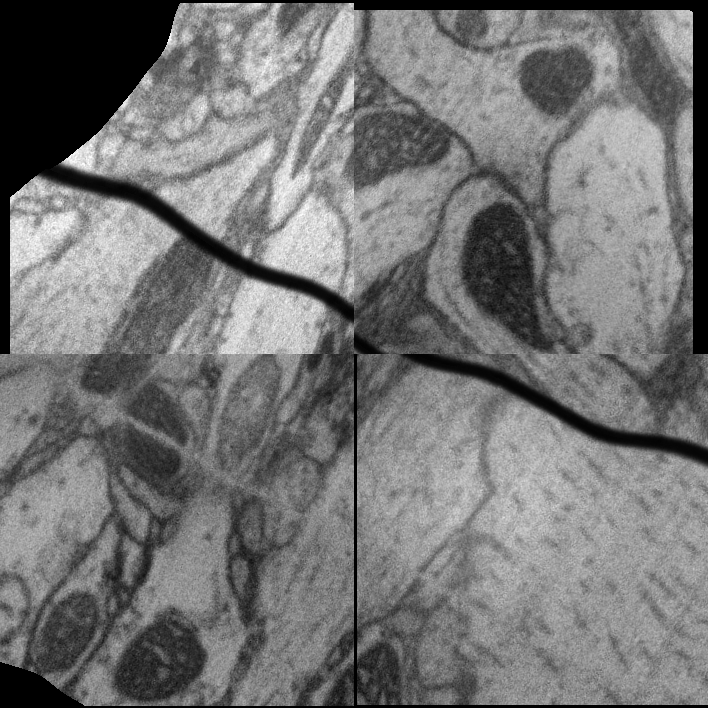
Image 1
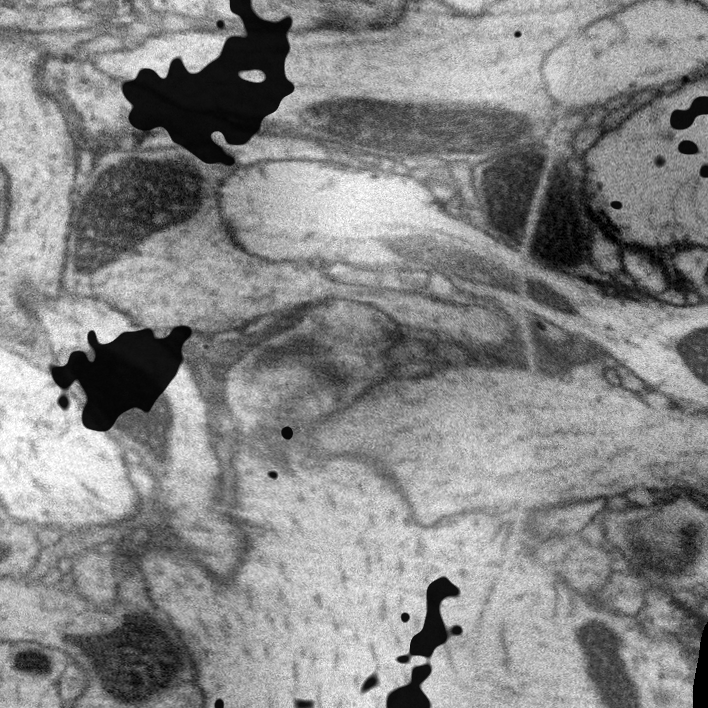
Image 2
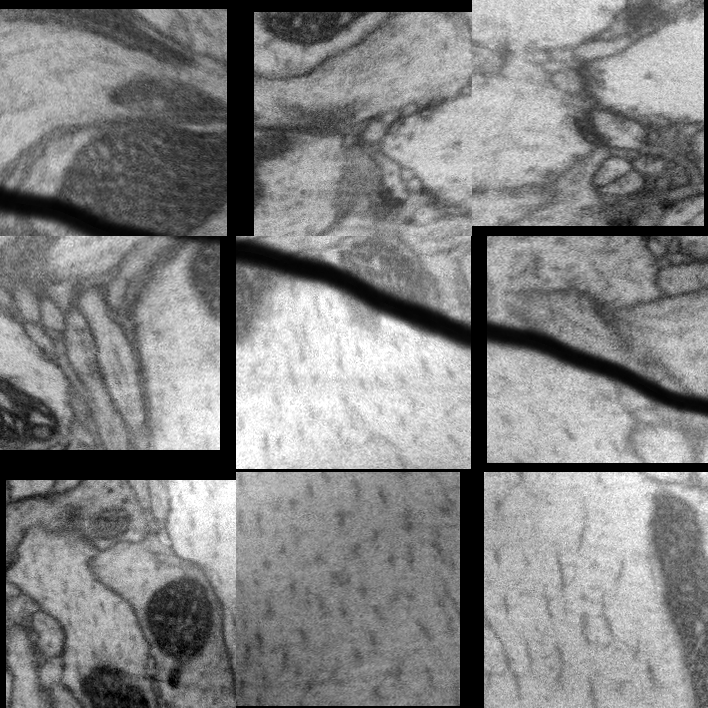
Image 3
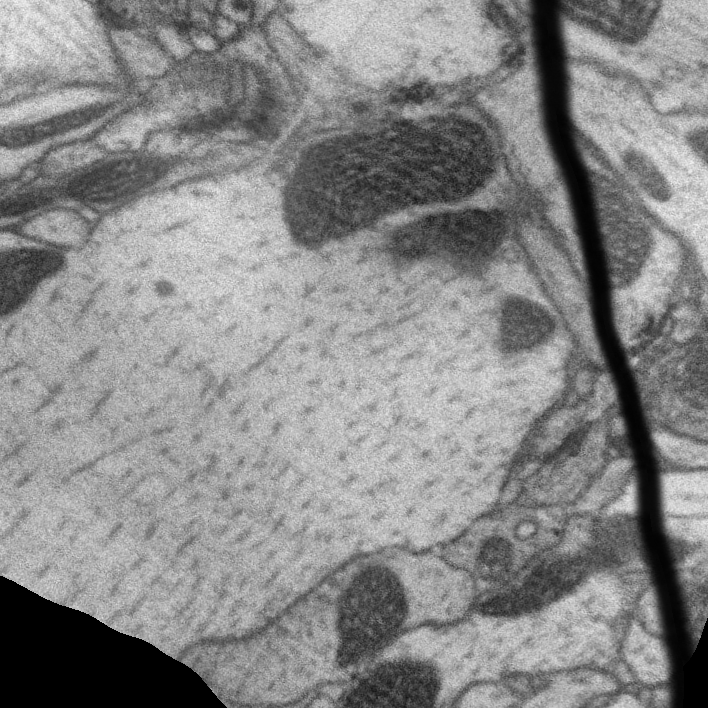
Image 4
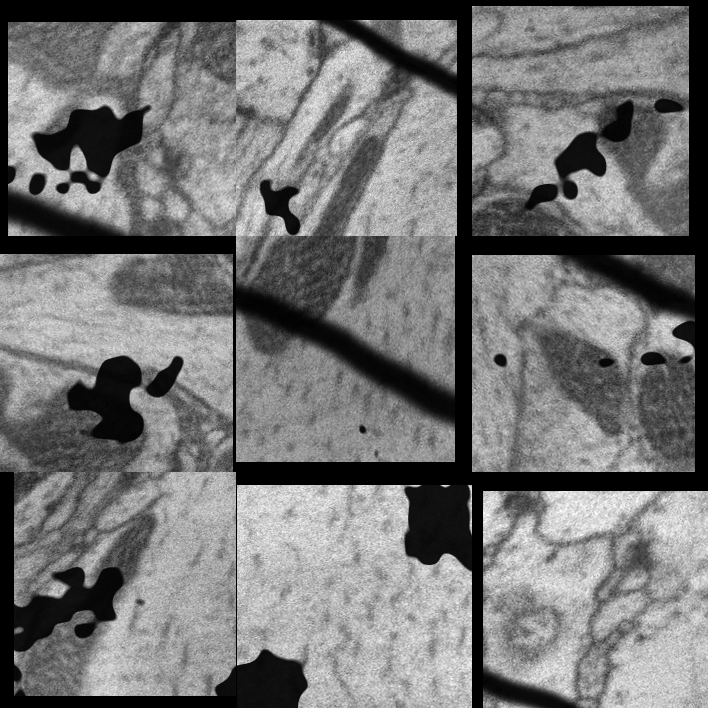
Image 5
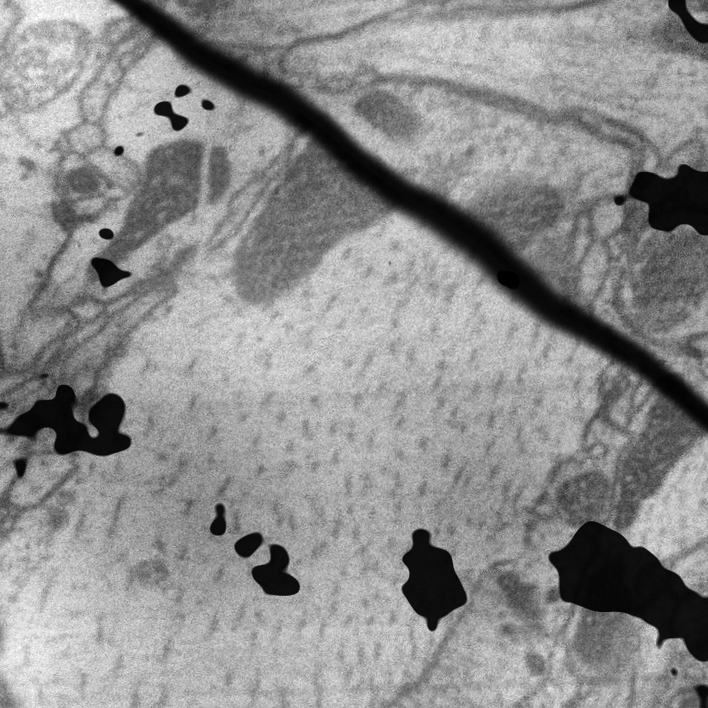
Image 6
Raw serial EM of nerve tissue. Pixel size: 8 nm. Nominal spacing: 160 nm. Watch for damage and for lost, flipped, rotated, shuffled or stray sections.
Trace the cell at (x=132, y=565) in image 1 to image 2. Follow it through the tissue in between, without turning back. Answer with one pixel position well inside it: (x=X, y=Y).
(x=647, y=271)

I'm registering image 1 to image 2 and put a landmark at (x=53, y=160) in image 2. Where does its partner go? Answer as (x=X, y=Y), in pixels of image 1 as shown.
(x=395, y=65)

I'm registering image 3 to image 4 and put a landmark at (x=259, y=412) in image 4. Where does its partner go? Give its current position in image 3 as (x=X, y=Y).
(x=376, y=512)

